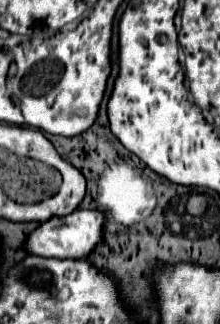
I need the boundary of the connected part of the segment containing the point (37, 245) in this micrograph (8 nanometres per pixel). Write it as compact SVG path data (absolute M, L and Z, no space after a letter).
M73 211L65 217L51 217L49 221L41 223L23 243L23 249L31 255L41 257L55 257L55 259L83 259L95 245L101 241L103 235L103 213L99 211Z

